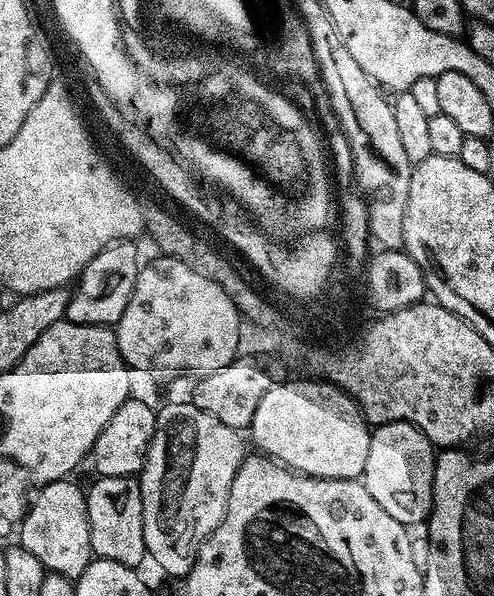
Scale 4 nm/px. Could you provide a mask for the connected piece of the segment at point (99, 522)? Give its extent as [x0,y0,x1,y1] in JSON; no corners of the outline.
[86,476,147,567]

